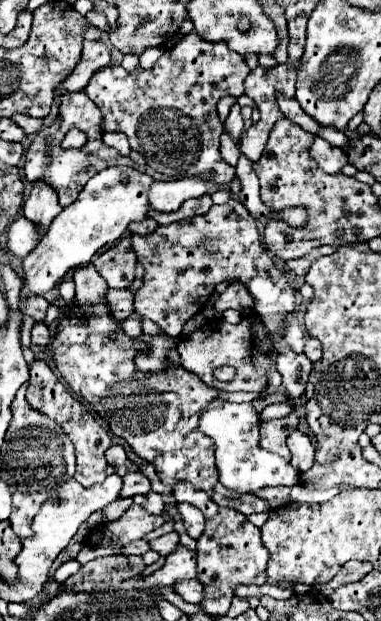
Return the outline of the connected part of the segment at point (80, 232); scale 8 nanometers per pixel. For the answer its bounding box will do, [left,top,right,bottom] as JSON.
[21,166,155,300]

